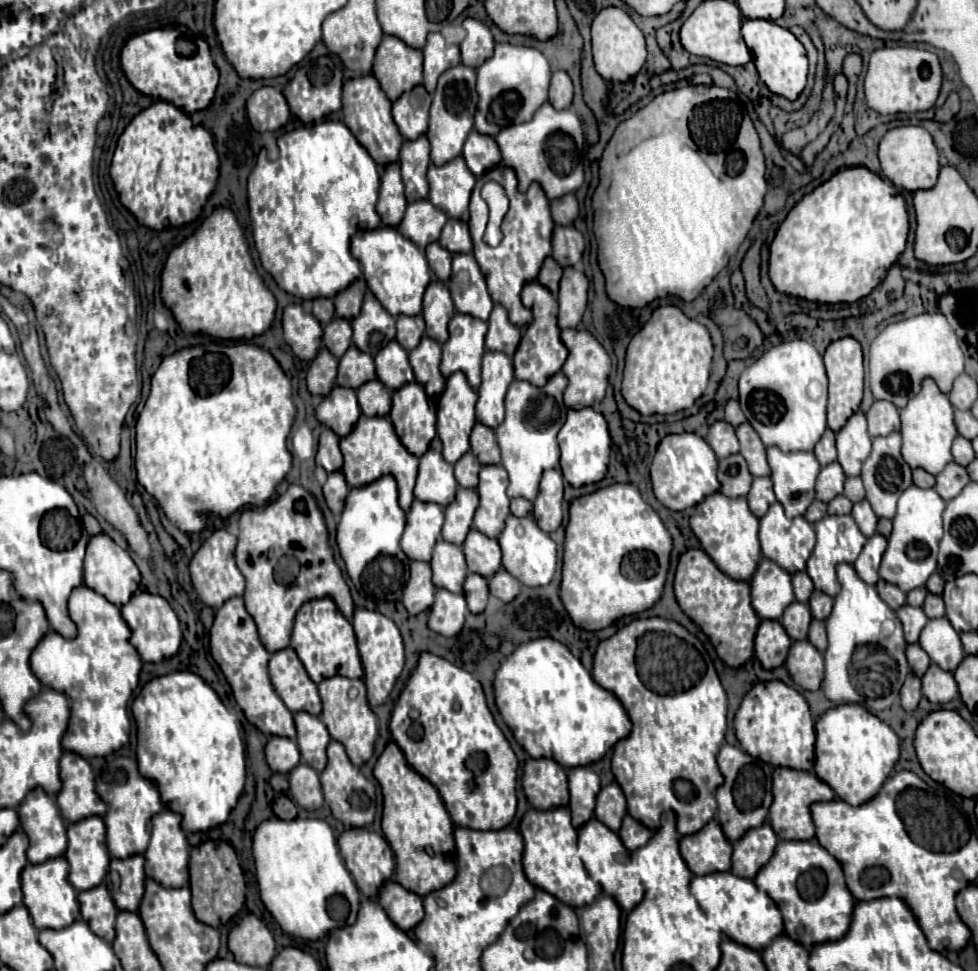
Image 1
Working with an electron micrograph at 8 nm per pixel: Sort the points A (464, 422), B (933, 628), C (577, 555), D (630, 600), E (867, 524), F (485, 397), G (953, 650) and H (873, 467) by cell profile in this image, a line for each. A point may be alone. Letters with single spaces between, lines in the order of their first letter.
A
B G
C D
E
F
H

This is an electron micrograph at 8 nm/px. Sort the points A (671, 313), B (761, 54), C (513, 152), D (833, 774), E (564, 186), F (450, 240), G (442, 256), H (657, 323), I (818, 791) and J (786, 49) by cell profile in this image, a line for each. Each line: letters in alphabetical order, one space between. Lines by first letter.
A H
B J
C E
D
F
G
I

